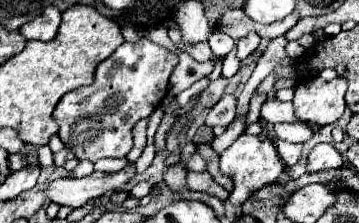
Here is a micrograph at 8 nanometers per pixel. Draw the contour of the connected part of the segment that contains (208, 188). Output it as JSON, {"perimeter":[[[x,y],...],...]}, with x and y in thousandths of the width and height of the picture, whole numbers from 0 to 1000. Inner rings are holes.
{"perimeter":[[[521,771],[521,843],[538,861],[577,861],[588,879],[604,879],[610,897],[632,897],[638,861],[616,843],[582,771]]]}

